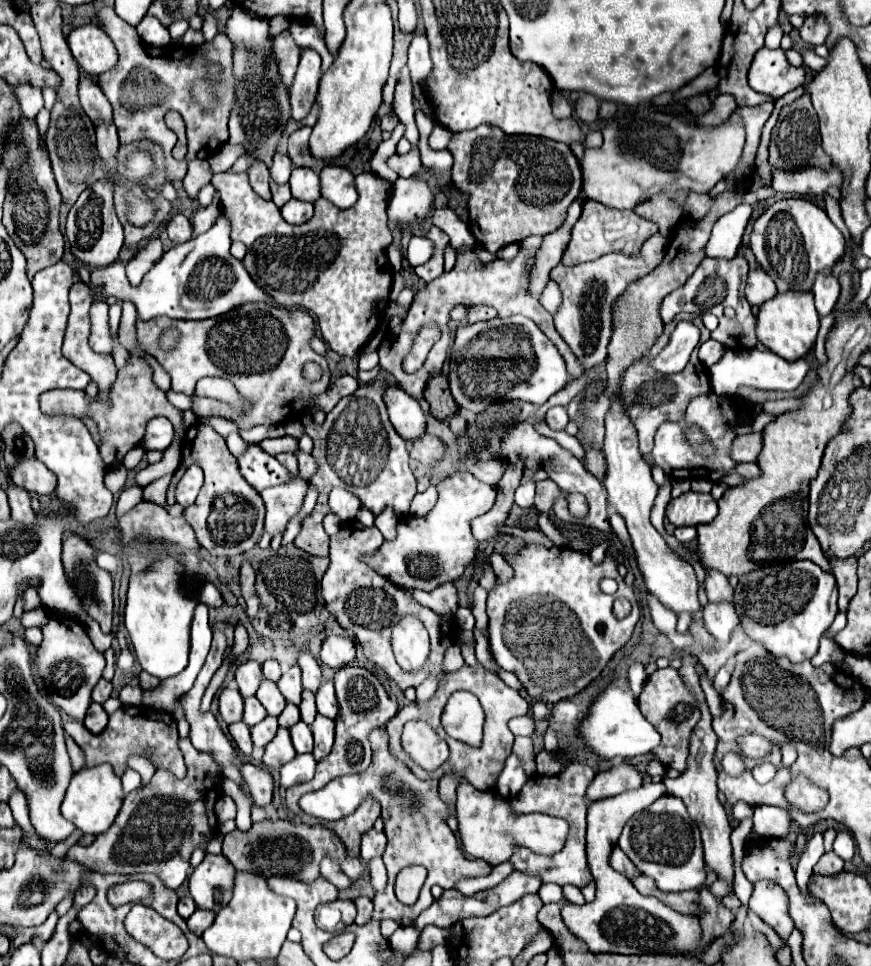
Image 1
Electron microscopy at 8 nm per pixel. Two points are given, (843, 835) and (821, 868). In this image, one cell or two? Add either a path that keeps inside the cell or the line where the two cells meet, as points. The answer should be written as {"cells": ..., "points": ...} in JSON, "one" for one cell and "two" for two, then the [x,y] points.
{"cells":"two","points":[[833,851],[843,861],[847,863]]}

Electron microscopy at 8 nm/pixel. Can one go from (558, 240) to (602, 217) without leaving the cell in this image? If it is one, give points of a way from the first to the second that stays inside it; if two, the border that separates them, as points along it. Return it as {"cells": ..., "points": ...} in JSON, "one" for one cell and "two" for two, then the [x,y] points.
{"cells":"two","points":[[561,263],[562,256],[570,243],[573,227],[580,219],[582,204],[585,199]]}

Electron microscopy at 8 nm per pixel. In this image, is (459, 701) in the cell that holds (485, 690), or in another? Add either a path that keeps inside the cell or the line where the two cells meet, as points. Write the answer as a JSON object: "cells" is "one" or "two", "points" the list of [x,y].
{"cells":"two","points":[[483,734],[485,722],[484,709],[476,695],[472,694],[471,691],[460,690],[454,692],[448,698],[441,715]]}

